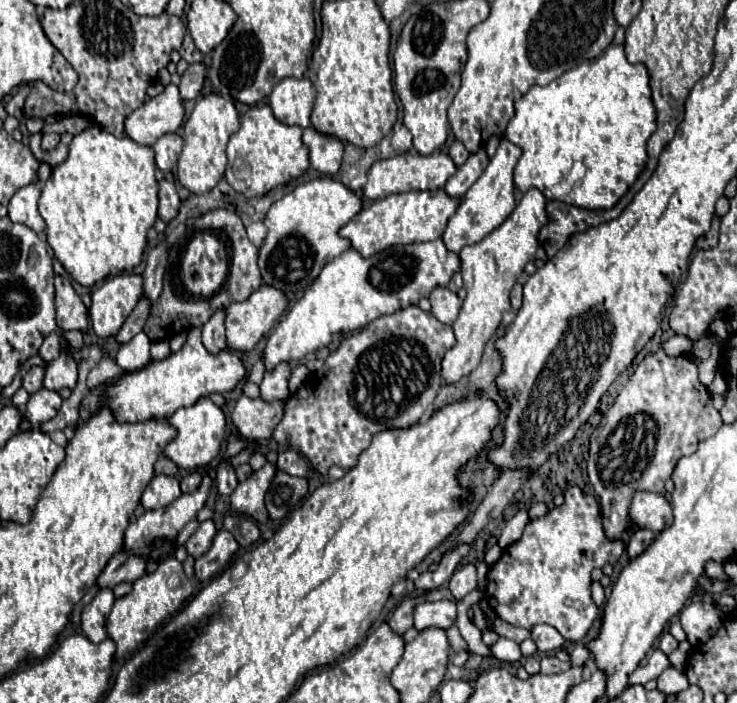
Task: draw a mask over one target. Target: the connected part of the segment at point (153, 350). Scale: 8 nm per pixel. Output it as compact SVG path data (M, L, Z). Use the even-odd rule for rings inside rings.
M159 340L158 342L152 342L150 348L151 358L158 360L167 357L170 353L170 346L168 340Z

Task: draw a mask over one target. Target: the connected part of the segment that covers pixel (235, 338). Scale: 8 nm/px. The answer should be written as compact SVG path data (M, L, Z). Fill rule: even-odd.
M262 286L248 300L224 308L226 342L234 352L252 350L286 310L284 294Z

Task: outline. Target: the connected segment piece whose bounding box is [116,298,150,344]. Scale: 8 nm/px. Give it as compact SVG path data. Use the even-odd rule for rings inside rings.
M142 298L142 300L138 302L138 306L132 310L132 314L126 318L126 322L124 322L124 326L120 328L120 332L116 334L116 342L118 342L118 344L128 344L138 332L142 332L148 314L150 314L150 304L148 304L148 300Z

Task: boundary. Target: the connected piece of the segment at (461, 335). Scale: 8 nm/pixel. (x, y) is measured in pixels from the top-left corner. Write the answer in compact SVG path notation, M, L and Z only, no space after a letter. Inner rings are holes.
M528 190L514 212L502 222L490 236L478 244L464 246L460 250L460 272L464 278L464 288L468 292L458 320L452 324L456 334L456 344L444 352L442 358L442 380L446 384L456 384L462 376L468 376L482 358L484 344L500 326L502 314L510 310L510 290L516 284L516 278L524 270L539 248L538 230L548 220L546 212L546 198L536 190ZM504 236L504 238L502 238ZM500 268L506 268L500 270Z

